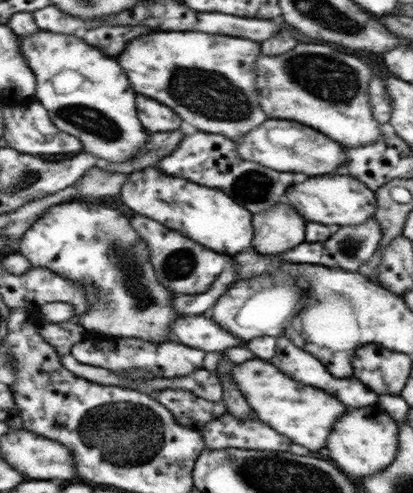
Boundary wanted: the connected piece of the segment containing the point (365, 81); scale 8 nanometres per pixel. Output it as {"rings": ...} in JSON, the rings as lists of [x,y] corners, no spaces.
{"rings":[[[313,42],[299,43],[289,54],[283,56],[261,56],[257,62],[256,86],[259,89],[260,103],[269,119],[291,120],[339,141],[344,147],[371,146],[383,136],[384,125],[373,117],[369,103],[369,82],[373,78],[373,68],[361,62],[361,58],[337,52],[329,44]]]}

